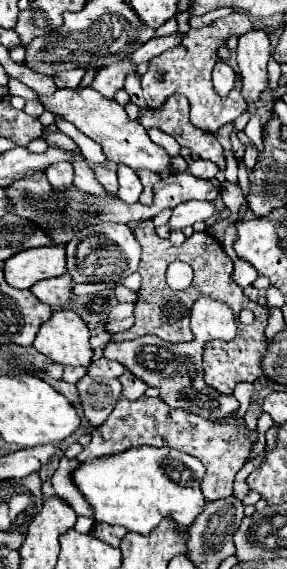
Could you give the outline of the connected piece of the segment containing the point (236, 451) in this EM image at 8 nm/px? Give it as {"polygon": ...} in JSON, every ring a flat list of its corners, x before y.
{"polygon":[[121,397,111,411,111,415,105,419,103,425,99,425,93,433,93,439,83,451,77,455,77,461,83,463,87,459,97,457,109,457,123,453,131,447,141,445,155,445,155,447,173,447,183,453,189,453,197,457,205,469,207,477,201,481,201,491,207,501,217,501,233,495,233,479,235,473,245,465,245,461,251,455,253,443,257,441,257,431,249,431,245,421,237,417,237,411,233,411,225,421,209,421,205,417,197,417,195,413,173,409,161,401,161,397,141,397,137,401,129,401]]}

